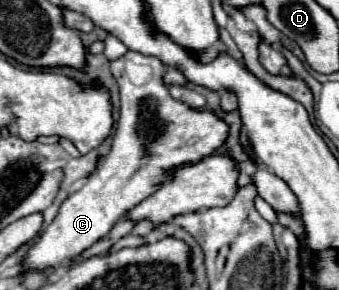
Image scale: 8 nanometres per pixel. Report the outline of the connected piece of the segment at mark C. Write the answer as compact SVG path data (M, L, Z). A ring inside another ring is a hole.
M128 51L110 63L110 71L120 87L120 119L110 153L100 159L100 167L74 191L60 207L56 219L22 259L24 271L50 271L66 259L78 257L84 249L102 239L132 207L144 201L168 177L168 169L196 163L218 153L226 143L228 125L212 111L198 113L174 101L162 83L166 67L156 57Z

